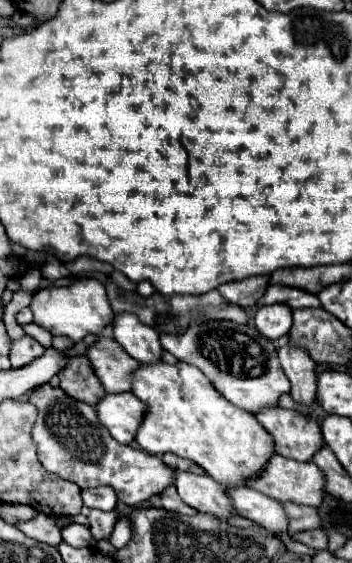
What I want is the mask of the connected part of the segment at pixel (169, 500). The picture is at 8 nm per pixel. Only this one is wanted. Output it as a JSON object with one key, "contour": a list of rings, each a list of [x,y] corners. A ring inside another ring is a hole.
{"contour":[[[174,486],[164,488],[164,490],[158,494],[158,498],[160,498],[160,506],[162,506],[164,510],[178,512],[178,514],[188,514],[188,516],[194,516],[194,514],[196,514],[196,510],[194,510],[192,506],[186,506],[186,504],[178,498],[178,492],[174,490]]]}

